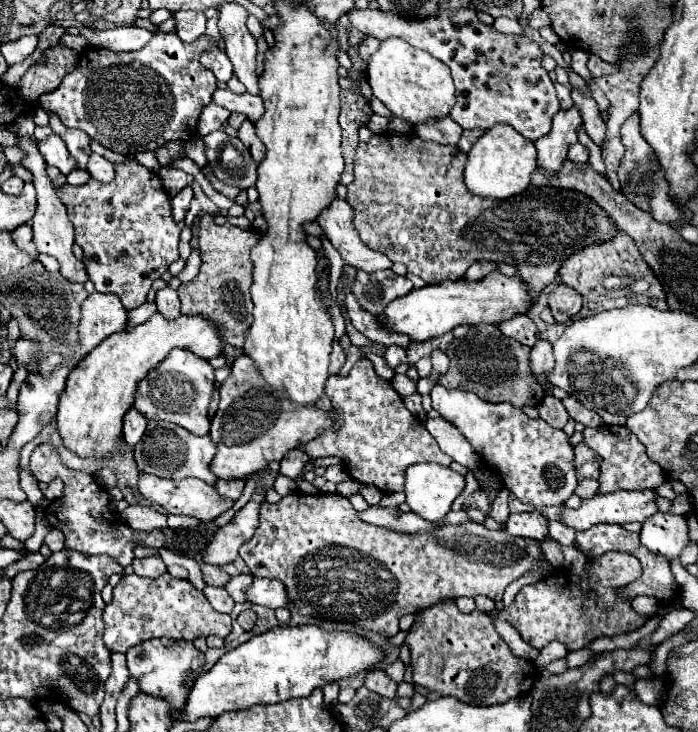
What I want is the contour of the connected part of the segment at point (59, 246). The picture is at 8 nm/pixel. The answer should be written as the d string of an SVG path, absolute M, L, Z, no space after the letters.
M20 138L18 140L18 148L24 150L28 156L24 158L22 166L28 168L32 174L34 174L34 186L36 186L36 192L38 192L38 208L36 208L36 214L32 218L32 228L34 228L34 244L38 248L38 252L42 254L50 254L58 260L60 264L60 274L70 280L70 282L80 282L84 284L88 280L88 274L86 274L86 268L80 260L76 260L76 256L72 254L72 246L74 246L74 230L72 230L72 224L66 216L66 208L62 208L58 196L56 196L56 188L52 186L52 180L48 178L46 170L44 170L44 158L42 154L38 152L38 146L36 146L36 140L28 140L28 138Z

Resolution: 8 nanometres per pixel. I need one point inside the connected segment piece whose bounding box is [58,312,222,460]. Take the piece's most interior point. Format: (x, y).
(99, 391)

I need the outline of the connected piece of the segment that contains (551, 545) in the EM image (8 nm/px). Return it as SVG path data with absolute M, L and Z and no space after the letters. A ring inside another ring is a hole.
M546 538L546 540L542 542L542 552L544 552L546 560L548 560L548 562L550 562L554 568L560 568L560 566L564 564L564 554L562 554L560 544L558 544L556 540Z

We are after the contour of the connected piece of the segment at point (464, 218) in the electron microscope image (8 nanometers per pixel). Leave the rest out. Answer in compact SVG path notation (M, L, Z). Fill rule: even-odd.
M448 116L438 124L416 126L416 136L376 134L366 144L358 144L354 156L354 182L348 186L346 200L356 212L354 226L360 232L360 238L364 240L366 246L386 254L392 262L406 264L408 272L420 276L426 284L460 280L464 278L466 270L480 260L506 262L512 264L520 272L520 276L530 284L532 298L538 298L542 290L556 280L558 270L568 256L572 256L574 252L586 246L608 242L616 236L618 230L614 228L606 212L594 200L574 190L562 190L552 186L540 186L540 188L528 186L526 192L520 192L512 198L498 200L498 202L470 194L470 190L464 184L466 154L462 154L456 148L460 134L462 128ZM444 230L446 230L448 262L444 262Z

